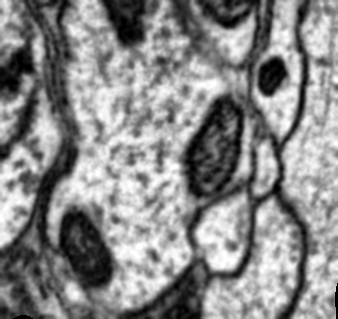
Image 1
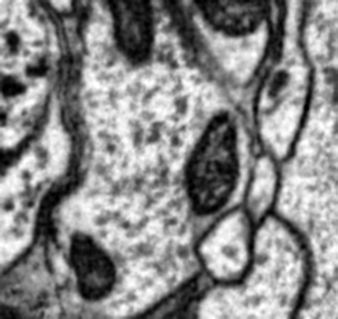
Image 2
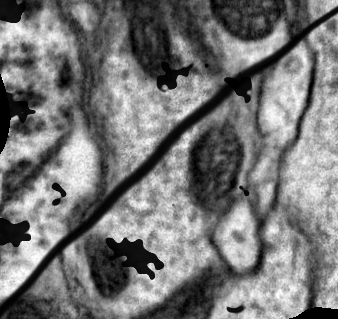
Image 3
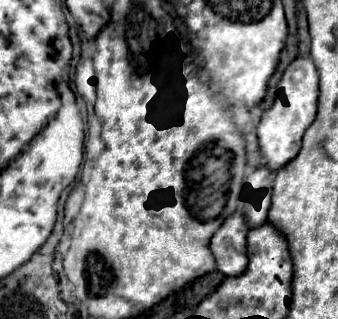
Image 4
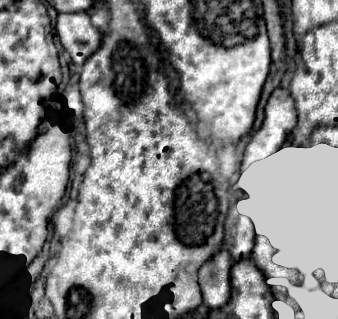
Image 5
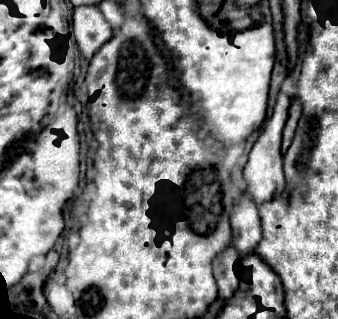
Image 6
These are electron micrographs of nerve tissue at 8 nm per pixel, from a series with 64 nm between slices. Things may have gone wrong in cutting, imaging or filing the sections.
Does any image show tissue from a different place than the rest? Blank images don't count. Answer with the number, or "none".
none

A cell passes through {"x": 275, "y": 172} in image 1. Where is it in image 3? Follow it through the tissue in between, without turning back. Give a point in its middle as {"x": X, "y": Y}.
{"x": 264, "y": 178}

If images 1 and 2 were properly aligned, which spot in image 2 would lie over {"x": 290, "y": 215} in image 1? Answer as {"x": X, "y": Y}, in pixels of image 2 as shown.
{"x": 294, "y": 222}

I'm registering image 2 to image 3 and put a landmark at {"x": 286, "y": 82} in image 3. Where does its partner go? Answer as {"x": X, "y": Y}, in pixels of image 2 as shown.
{"x": 282, "y": 101}

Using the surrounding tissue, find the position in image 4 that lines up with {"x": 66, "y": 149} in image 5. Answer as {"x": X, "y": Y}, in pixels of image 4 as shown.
{"x": 82, "y": 130}

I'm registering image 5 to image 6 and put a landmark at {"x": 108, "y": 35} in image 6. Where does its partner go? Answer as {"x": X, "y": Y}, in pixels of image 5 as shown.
{"x": 100, "y": 45}

